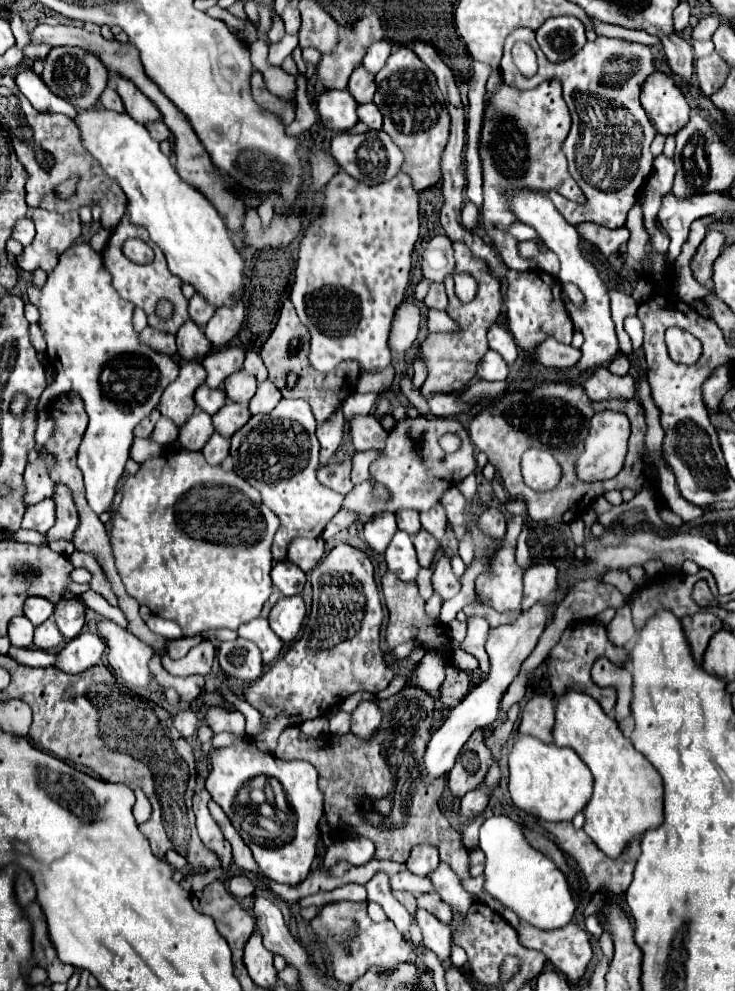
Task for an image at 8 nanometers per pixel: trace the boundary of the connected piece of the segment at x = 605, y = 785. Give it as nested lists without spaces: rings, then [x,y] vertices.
[[[570,689],[558,699],[554,743],[558,747],[572,747],[594,775],[594,793],[584,809],[584,831],[608,857],[618,857],[636,835],[656,829],[664,821],[662,777],[592,697]]]

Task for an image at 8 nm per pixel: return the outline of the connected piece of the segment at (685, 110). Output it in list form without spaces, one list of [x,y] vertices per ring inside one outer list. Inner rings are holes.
[[[656,71],[648,77],[642,87],[640,101],[660,135],[676,135],[678,129],[688,123],[690,105],[668,75]]]

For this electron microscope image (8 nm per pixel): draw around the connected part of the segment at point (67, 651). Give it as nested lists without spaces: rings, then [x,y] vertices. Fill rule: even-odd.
[[[80,633],[72,641],[64,645],[62,651],[56,653],[56,663],[64,673],[82,673],[92,665],[102,661],[102,653],[106,651],[104,641],[94,633]]]

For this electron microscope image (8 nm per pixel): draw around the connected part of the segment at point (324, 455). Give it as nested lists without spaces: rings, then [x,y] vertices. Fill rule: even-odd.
[[[338,409],[336,417],[332,417],[332,421],[324,421],[324,425],[318,425],[316,437],[320,441],[320,465],[326,465],[334,457],[336,449],[340,447],[344,423],[346,423],[344,413],[340,413],[340,409]]]

